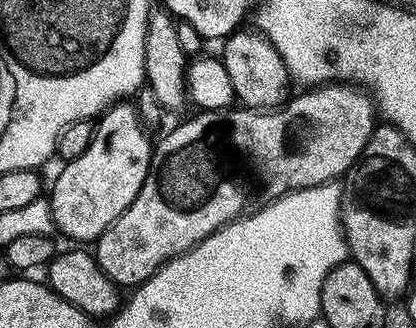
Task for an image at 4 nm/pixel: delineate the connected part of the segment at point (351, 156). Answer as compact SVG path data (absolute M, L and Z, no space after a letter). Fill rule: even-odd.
M328 83L308 88L304 93L307 93L304 97L292 96L286 103L266 111L246 107L230 107L211 112L199 111L195 113L197 114L196 117L191 117L188 121L183 121L180 125L173 126L160 141L156 140L151 154L151 165L147 168L145 183L141 183L141 191L137 191L137 199L133 199L133 203L129 203L126 211L99 236L98 241L94 242L93 256L101 272L114 285L138 287L149 280L155 274L156 269L160 269L172 257L189 251L197 243L201 243L209 235L213 235L221 226L244 216L248 210L258 206L260 202L274 201L275 198L282 197L285 193L290 193L292 189L308 189L314 185L325 185L342 178L347 168L359 157L365 147L365 143L369 143L369 139L373 135L377 124L377 110L374 100L369 92L352 83ZM299 133L303 133L303 153L299 153Z

